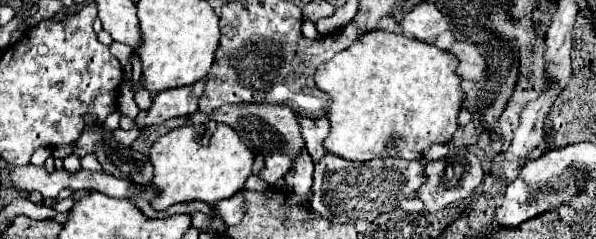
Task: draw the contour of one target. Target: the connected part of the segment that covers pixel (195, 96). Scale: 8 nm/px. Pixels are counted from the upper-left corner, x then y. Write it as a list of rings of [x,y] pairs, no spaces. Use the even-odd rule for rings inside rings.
[[[206,80],[194,82],[186,88],[170,88],[166,92],[158,92],[154,96],[154,102],[148,112],[140,112],[136,118],[136,124],[140,128],[160,124],[174,116],[188,116],[198,112],[198,100],[204,92]]]

